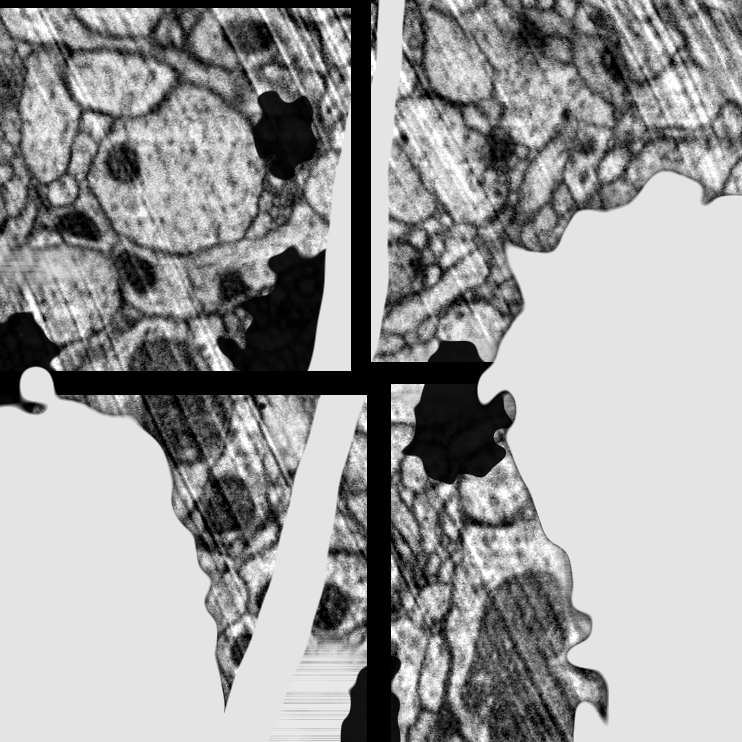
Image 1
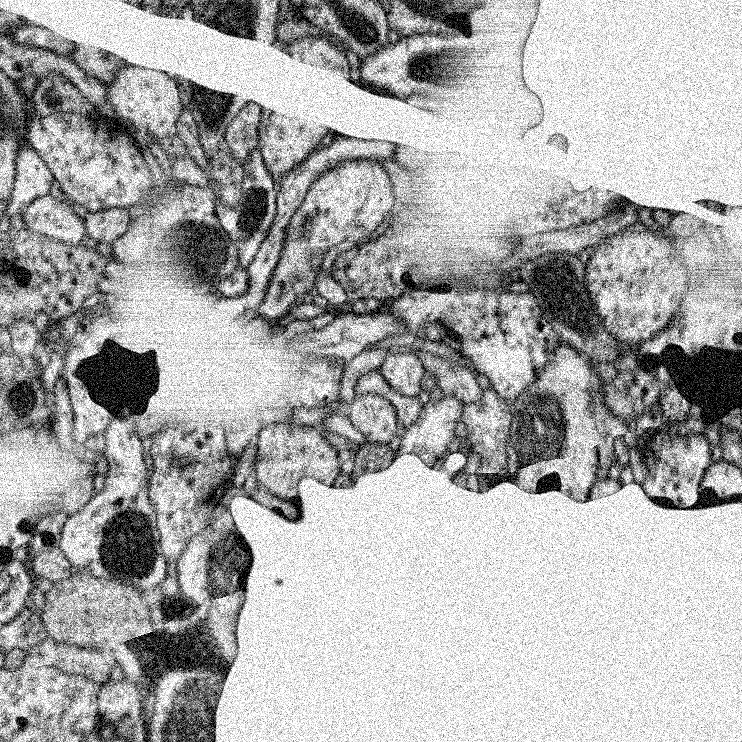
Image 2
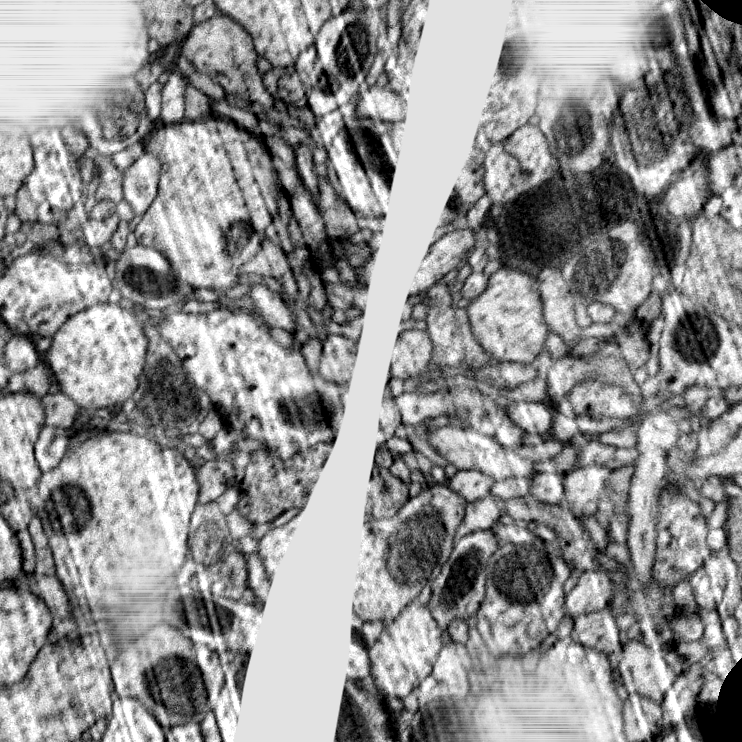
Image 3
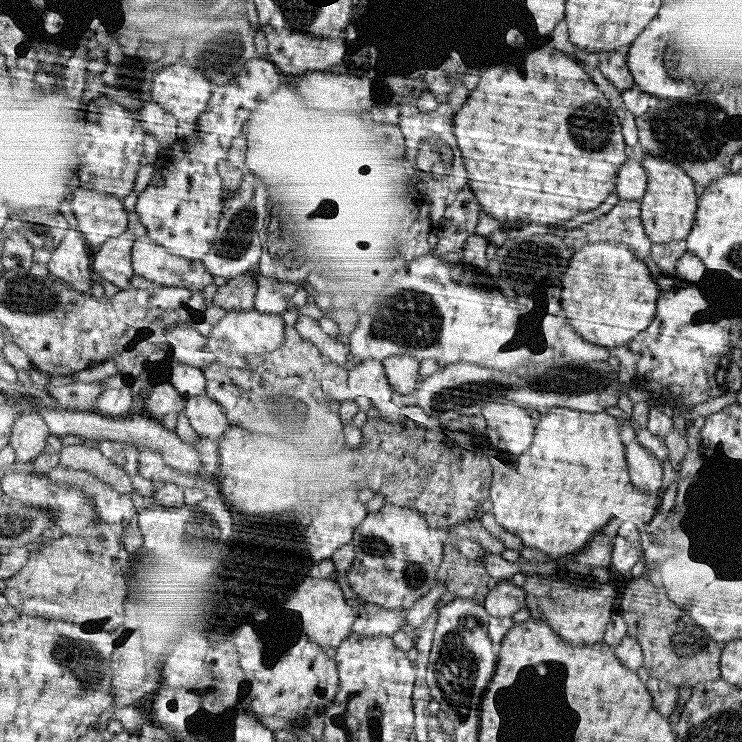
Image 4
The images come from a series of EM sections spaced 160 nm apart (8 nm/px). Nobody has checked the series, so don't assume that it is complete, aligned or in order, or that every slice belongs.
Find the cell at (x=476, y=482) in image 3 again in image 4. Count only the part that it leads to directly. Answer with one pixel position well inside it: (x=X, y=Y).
(x=272, y=297)

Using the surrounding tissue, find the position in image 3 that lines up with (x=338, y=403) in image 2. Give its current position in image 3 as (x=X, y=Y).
(x=443, y=361)

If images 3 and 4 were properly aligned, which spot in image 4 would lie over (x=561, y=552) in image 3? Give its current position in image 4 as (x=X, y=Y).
(x=163, y=278)

